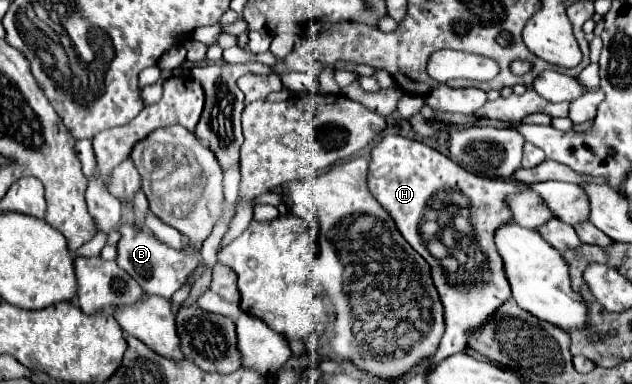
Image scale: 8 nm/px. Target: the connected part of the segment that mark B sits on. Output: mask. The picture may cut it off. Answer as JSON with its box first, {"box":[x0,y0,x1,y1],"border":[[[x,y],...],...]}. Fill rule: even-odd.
{"box":[115,221,199,299],"border":[[[133,221],[119,225],[117,231],[121,233],[121,239],[117,243],[117,259],[115,259],[117,265],[125,269],[133,279],[139,279],[139,285],[151,295],[171,299],[171,295],[185,283],[189,273],[199,263],[199,253],[195,249],[189,247],[187,251],[177,251],[167,243],[159,241],[151,231],[137,229]]]}

